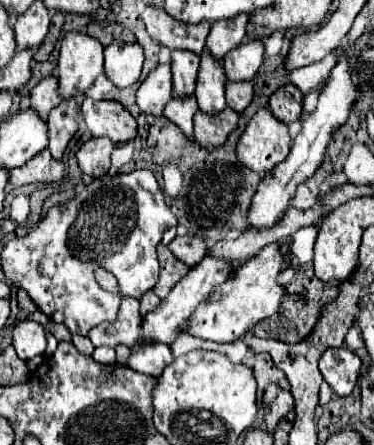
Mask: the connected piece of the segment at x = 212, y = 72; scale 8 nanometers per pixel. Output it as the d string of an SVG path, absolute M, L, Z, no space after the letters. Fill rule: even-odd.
M204 49L198 83L196 83L196 99L198 107L206 115L220 115L226 109L226 77L224 69L218 61L210 57L210 53Z

